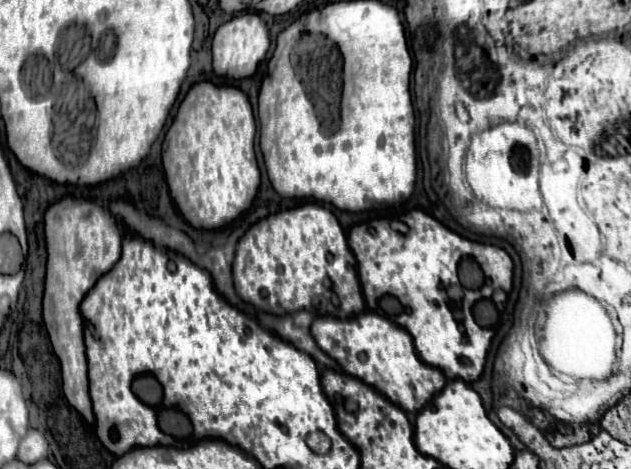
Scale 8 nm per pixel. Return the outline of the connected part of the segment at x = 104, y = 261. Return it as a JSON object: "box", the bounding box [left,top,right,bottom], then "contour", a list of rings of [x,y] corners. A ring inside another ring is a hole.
{"box":[43,197,121,425],"contour":[[[63,197],[51,203],[45,211],[45,241],[47,241],[47,273],[43,297],[43,323],[49,333],[55,355],[61,361],[63,393],[67,401],[85,417],[89,425],[95,423],[89,389],[87,389],[87,359],[83,343],[83,319],[79,303],[95,281],[107,273],[121,257],[121,229],[117,219],[99,203],[87,199]]]}

